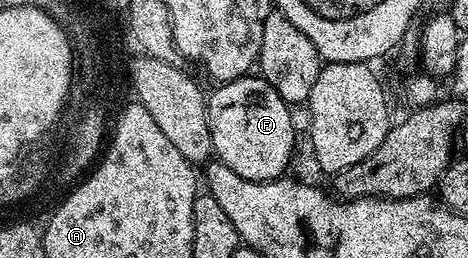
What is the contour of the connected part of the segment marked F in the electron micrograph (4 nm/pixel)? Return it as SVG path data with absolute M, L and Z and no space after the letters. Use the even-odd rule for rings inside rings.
M246 76L236 78L230 82L220 83L216 87L214 94L210 93L207 98L209 107L209 135L213 141L213 154L216 161L227 164L227 168L231 168L231 172L239 172L239 176L243 176L243 180L255 180L256 182L272 182L273 179L282 177L286 173L285 170L289 166L289 161L293 158L293 114L290 103L283 100L283 96L279 96L279 92L275 92L275 88L271 88L271 84L267 84L264 78L260 76Z

